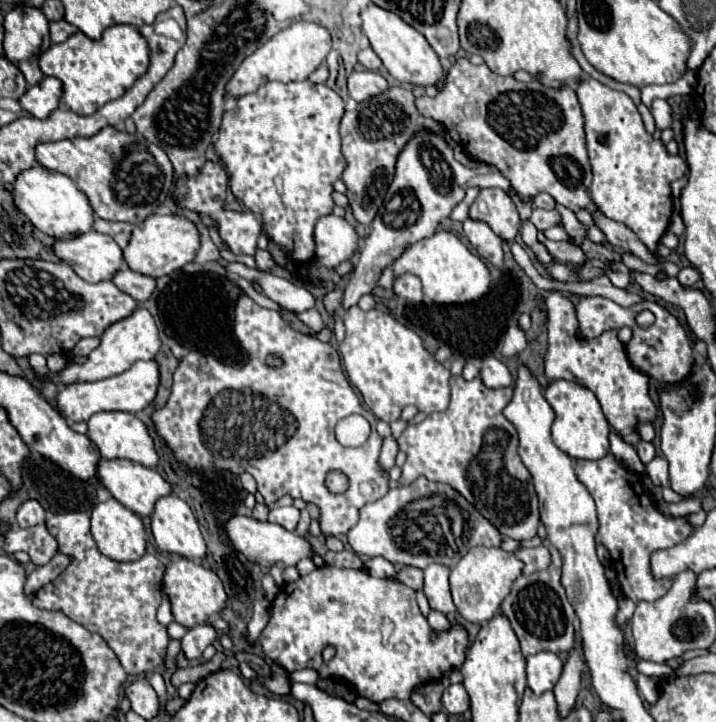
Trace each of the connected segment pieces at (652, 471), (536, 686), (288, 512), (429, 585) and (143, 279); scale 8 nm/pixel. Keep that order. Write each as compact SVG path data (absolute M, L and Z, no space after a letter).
M655 456L647 464L647 474L653 480L653 484L657 484L657 486L669 486L669 462L665 458Z
M537 652L533 656L527 656L527 686L535 694L553 690L561 672L563 662L553 652Z
M283 506L283 508L273 508L269 512L269 522L277 522L289 532L293 532L299 524L299 510L295 506Z
M431 564L431 566L425 568L425 586L423 586L423 592L425 592L431 608L439 610L443 614L455 610L447 578L449 578L449 568L447 566Z
M125 264L117 270L117 274L111 278L111 282L125 294L129 294L133 300L137 302L145 302L149 300L151 292L155 290L155 280L143 274L133 272L131 268L127 268Z

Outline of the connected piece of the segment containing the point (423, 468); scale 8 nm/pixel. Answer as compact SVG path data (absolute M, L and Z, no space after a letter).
M451 376L449 408L429 414L419 424L407 426L397 438L399 450L407 454L399 482L407 486L417 476L445 482L477 506L501 534L515 540L531 540L537 534L539 508L531 474L517 454L515 426L503 416L503 408L511 396L513 386L491 390L481 378L467 382L461 376Z

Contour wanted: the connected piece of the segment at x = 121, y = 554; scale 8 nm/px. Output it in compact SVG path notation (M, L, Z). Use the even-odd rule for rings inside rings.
M109 498L105 502L99 502L93 512L91 512L91 534L97 542L97 548L119 562L129 562L129 560L139 560L145 554L145 526L141 518L119 504L115 498Z

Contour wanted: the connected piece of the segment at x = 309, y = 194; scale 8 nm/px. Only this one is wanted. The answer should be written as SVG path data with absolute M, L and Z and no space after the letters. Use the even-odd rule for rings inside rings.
M265 82L257 92L245 94L235 108L223 114L223 126L215 142L215 152L229 172L229 188L237 200L249 210L263 216L269 240L277 242L293 262L309 262L313 258L313 226L317 218L331 214L333 182L345 170L345 158L339 144L339 120L345 102L327 84L303 82Z

